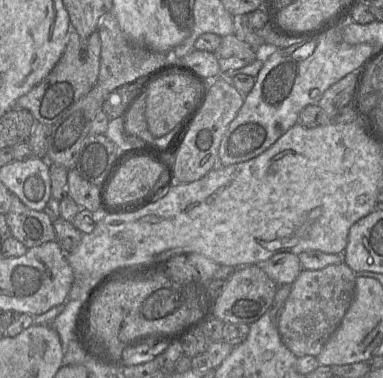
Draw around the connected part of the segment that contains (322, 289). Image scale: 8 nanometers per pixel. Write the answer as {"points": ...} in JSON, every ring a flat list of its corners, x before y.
{"points":[[344,262,299,273,278,321,284,345,295,357,317,356,339,326,355,297,355,273]]}

